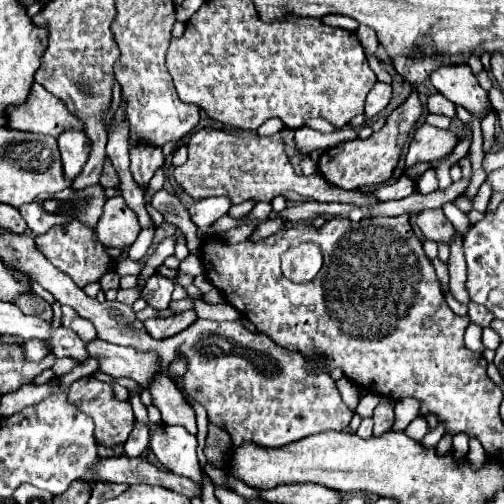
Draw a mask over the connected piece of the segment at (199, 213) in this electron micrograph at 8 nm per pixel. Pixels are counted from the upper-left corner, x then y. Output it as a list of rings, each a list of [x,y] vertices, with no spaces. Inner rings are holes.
[[[204,198],[204,200],[198,200],[194,202],[188,212],[190,212],[190,218],[192,222],[198,226],[198,228],[208,228],[212,226],[218,218],[222,218],[228,208],[230,208],[230,200],[224,200],[224,198]]]

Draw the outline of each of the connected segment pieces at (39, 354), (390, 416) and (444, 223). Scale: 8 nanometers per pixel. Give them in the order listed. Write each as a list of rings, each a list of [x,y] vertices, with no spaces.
[[[28,340],[23,342],[22,348],[28,362],[39,362],[49,354],[46,342],[40,340]]]
[[[380,398],[372,420],[374,420],[374,436],[380,436],[380,434],[388,432],[394,424],[394,400]]]
[[[424,210],[418,214],[416,218],[418,228],[422,230],[422,234],[432,240],[432,242],[446,242],[450,244],[454,240],[454,226],[448,222],[448,218],[444,216],[444,212],[438,210]]]

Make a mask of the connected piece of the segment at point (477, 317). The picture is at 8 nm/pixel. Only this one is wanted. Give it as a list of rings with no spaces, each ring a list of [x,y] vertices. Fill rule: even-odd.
[[[468,302],[468,316],[470,316],[470,320],[474,322],[474,324],[480,324],[482,328],[486,328],[486,326],[490,326],[490,322],[494,320],[494,316],[492,316],[492,312],[488,310],[488,308],[484,308],[482,304],[476,304],[476,302]]]

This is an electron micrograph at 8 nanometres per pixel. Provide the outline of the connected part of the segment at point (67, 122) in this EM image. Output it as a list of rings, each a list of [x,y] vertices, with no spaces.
[[[34,82],[28,102],[22,106],[10,108],[8,126],[16,130],[50,134],[58,138],[60,132],[64,132],[66,128],[82,130],[84,122],[72,112],[68,112],[66,104],[60,98],[48,94],[40,84]]]

